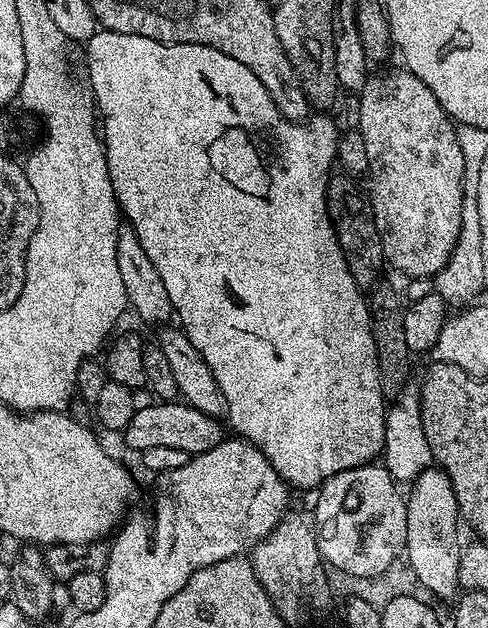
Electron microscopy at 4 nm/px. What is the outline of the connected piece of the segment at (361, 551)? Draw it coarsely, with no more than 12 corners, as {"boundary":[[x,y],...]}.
{"boundary":[[380,463],[319,486],[325,562],[380,576],[405,552],[405,494]]}

